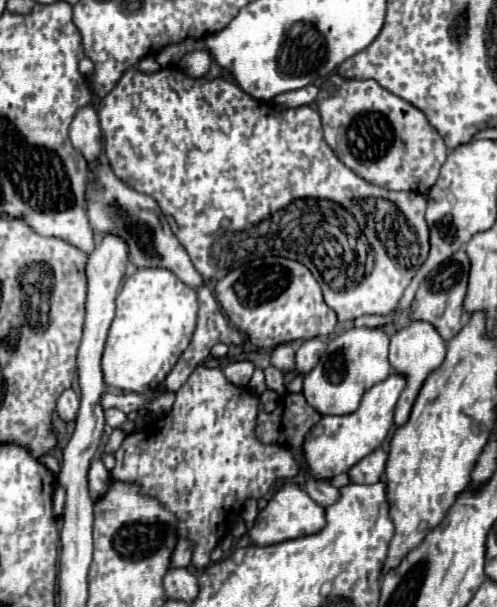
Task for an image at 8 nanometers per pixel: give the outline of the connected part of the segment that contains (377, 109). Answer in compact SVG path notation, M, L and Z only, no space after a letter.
M335 73L321 85L317 109L327 145L339 161L365 181L393 191L419 193L427 193L437 181L439 169L447 159L441 135L417 107L389 93L377 81L353 81Z

